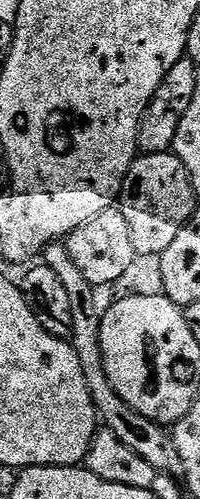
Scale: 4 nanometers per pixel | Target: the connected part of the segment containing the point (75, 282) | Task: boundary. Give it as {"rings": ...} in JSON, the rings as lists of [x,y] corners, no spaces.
{"rings":[[[54,243],[45,248],[43,264],[51,267],[51,271],[55,271],[55,275],[59,275],[59,279],[63,279],[63,288],[66,289],[67,295],[71,299],[71,317],[73,319],[71,344],[75,355],[79,355],[79,367],[83,367],[83,375],[87,379],[87,387],[91,391],[93,406],[97,408],[100,424],[112,431],[117,438],[123,439],[123,443],[127,443],[127,447],[131,447],[131,451],[135,451],[135,455],[147,459],[147,463],[151,463],[151,467],[155,467],[157,474],[170,473],[172,477],[184,478],[183,459],[179,459],[179,450],[175,447],[172,432],[166,426],[158,425],[157,422],[147,419],[147,415],[139,415],[139,411],[135,411],[135,407],[128,405],[119,395],[119,391],[115,391],[115,387],[111,387],[111,379],[107,379],[101,350],[103,304],[101,305],[100,299],[97,298],[98,290],[91,283],[87,283],[87,279],[83,279],[83,271],[79,271],[79,267],[75,265],[75,259],[71,259],[71,255],[63,243]]]}

